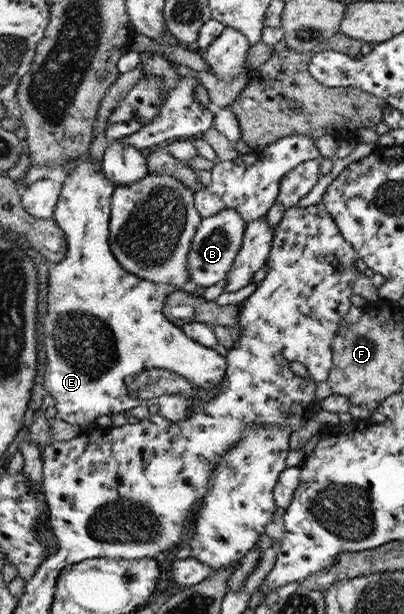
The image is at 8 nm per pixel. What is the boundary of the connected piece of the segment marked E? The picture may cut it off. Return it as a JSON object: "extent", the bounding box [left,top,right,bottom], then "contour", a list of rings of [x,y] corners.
{"extent":[40,153,228,434],"contour":[[[87,153],[85,155],[86,161],[78,163],[78,166],[75,166],[75,169],[69,174],[66,174],[65,181],[63,182],[63,187],[61,190],[61,197],[58,199],[56,212],[53,214],[53,219],[57,222],[57,225],[65,233],[65,238],[67,240],[67,252],[65,257],[61,259],[60,262],[52,264],[49,276],[48,276],[48,295],[46,302],[48,303],[48,311],[44,316],[42,316],[42,328],[44,328],[45,333],[40,333],[42,336],[42,342],[44,342],[44,350],[46,351],[47,363],[46,371],[44,372],[44,384],[43,386],[47,389],[52,398],[56,400],[55,408],[57,410],[57,417],[62,418],[70,424],[76,424],[80,426],[82,432],[87,434],[96,418],[99,416],[112,416],[113,414],[118,414],[118,412],[126,412],[135,406],[140,406],[144,404],[143,400],[138,400],[133,398],[133,395],[130,394],[128,385],[126,385],[126,378],[136,376],[138,373],[144,372],[146,369],[166,369],[184,378],[187,378],[190,382],[193,382],[193,385],[197,388],[197,394],[195,396],[185,396],[182,394],[164,394],[158,397],[160,404],[154,404],[158,406],[160,416],[165,419],[169,419],[172,422],[184,421],[188,418],[189,408],[192,403],[197,403],[202,399],[207,399],[208,397],[216,397],[218,393],[221,392],[221,382],[224,381],[225,375],[228,370],[228,362],[226,357],[222,357],[216,349],[206,347],[186,336],[182,332],[182,328],[174,326],[172,321],[168,320],[163,313],[164,302],[166,298],[170,296],[173,292],[176,292],[176,289],[168,284],[162,284],[160,282],[150,282],[149,279],[144,279],[141,275],[132,274],[127,270],[122,268],[122,265],[116,260],[116,257],[112,254],[109,245],[109,221],[112,220],[112,198],[115,186],[113,182],[110,182],[109,177],[106,177],[102,168],[94,166],[94,163],[91,161],[91,156]]]}

